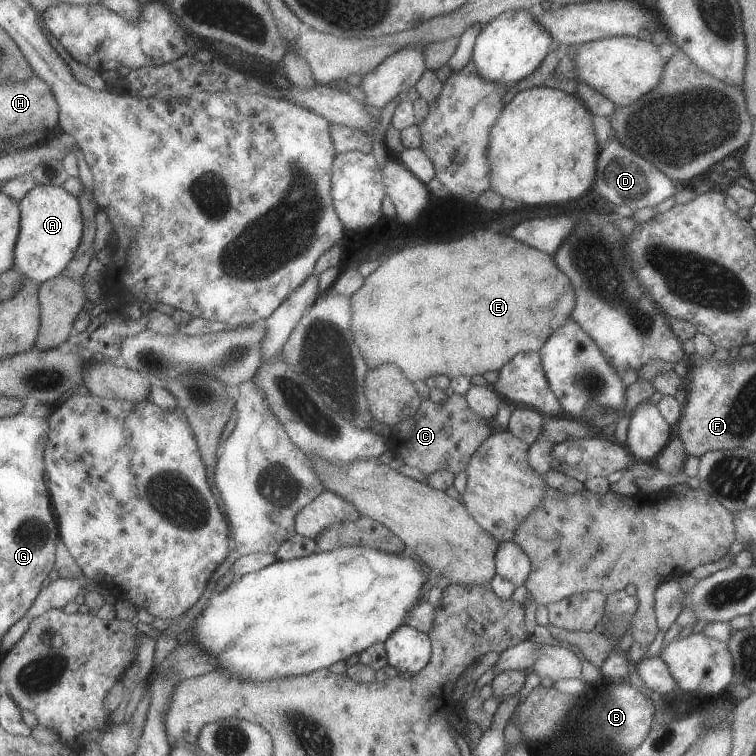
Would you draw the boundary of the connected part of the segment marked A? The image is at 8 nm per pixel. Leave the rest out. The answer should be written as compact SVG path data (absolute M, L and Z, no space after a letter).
M39 185L21 200L21 232L16 246L15 268L29 279L39 284L57 278L64 274L72 260L80 250L81 241L84 240L84 212L80 198L71 194L66 186Z

